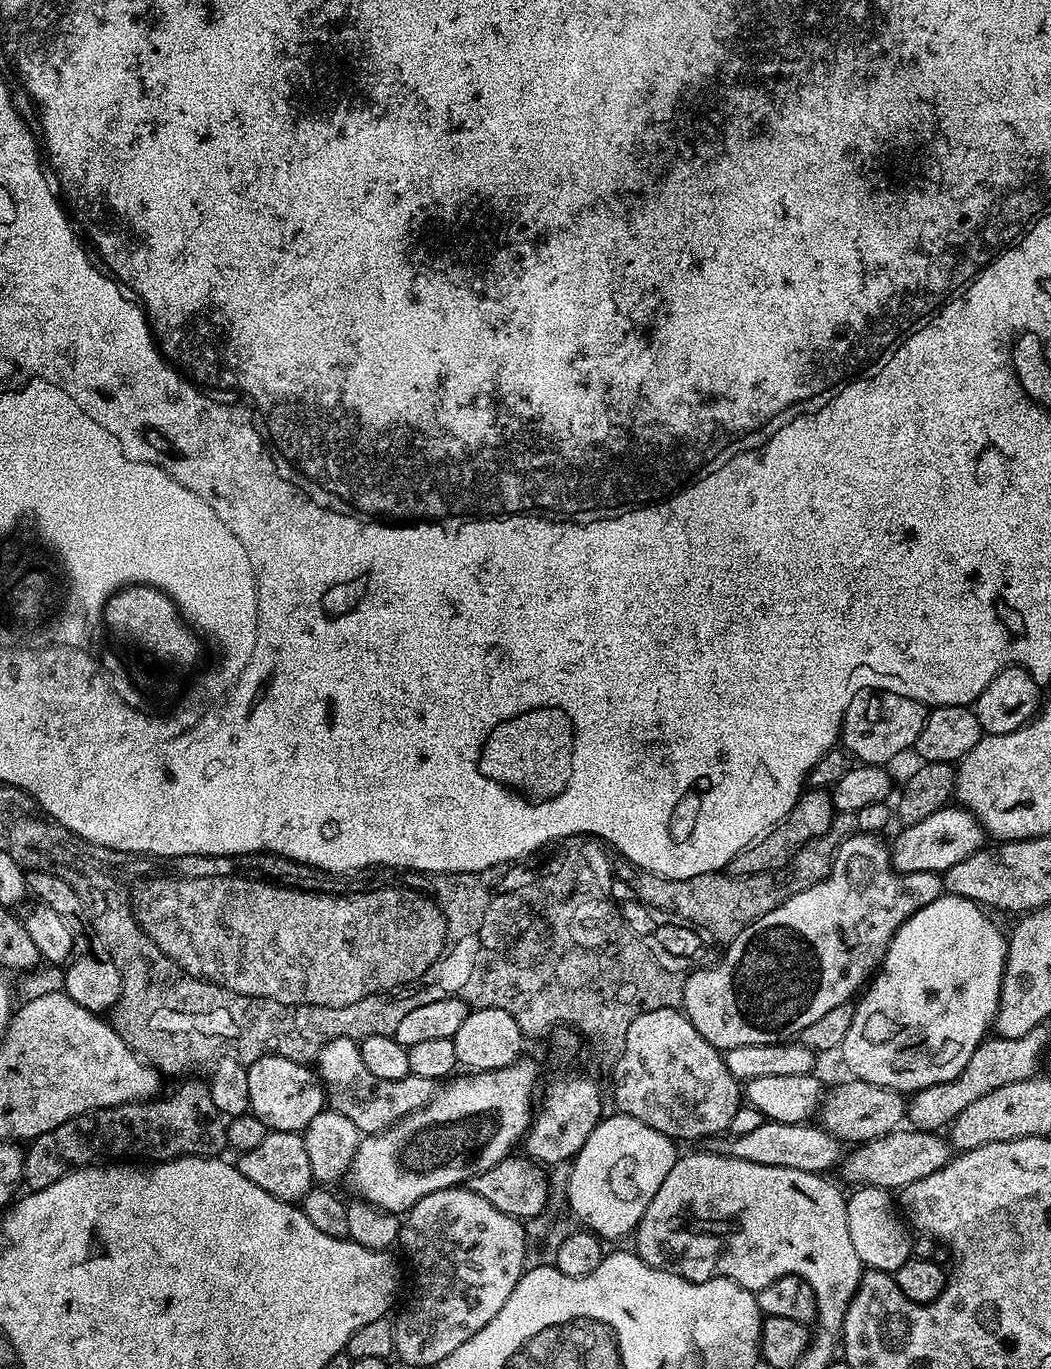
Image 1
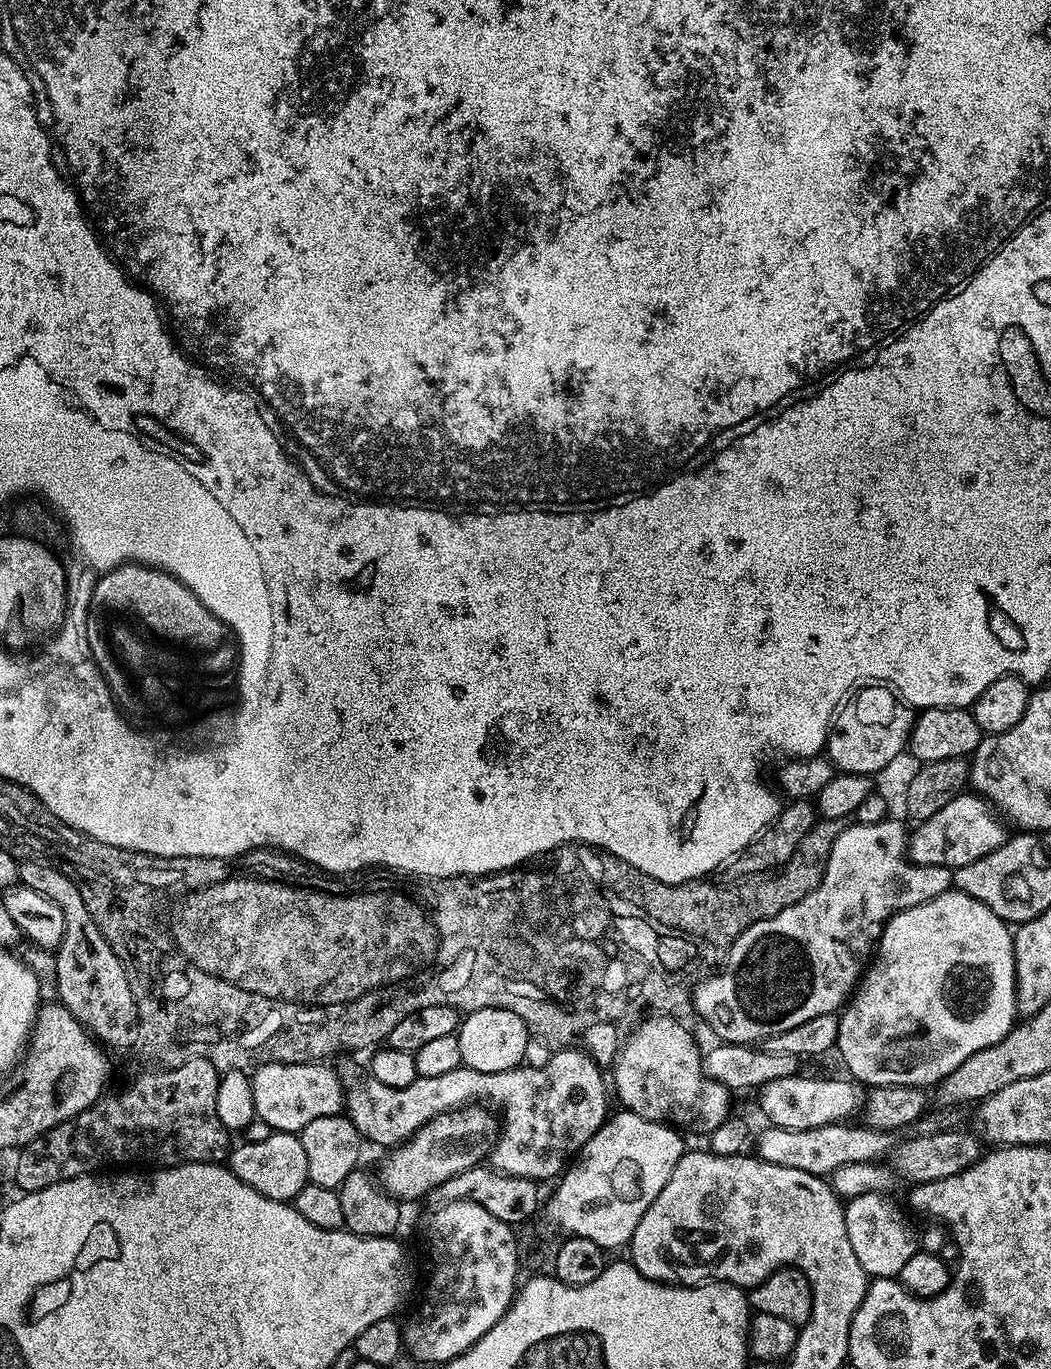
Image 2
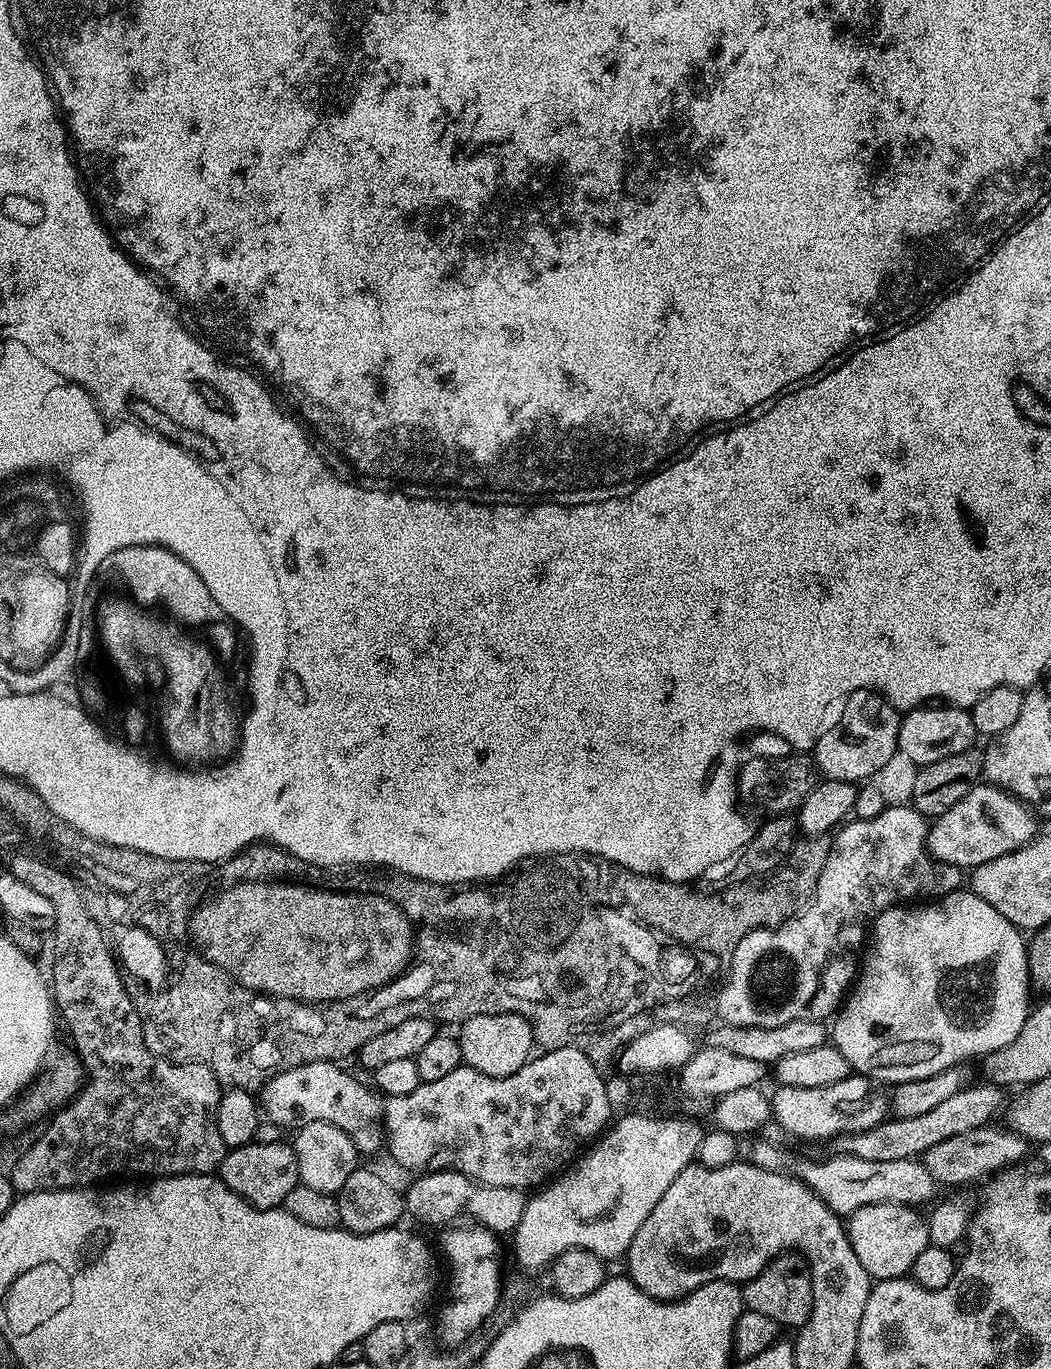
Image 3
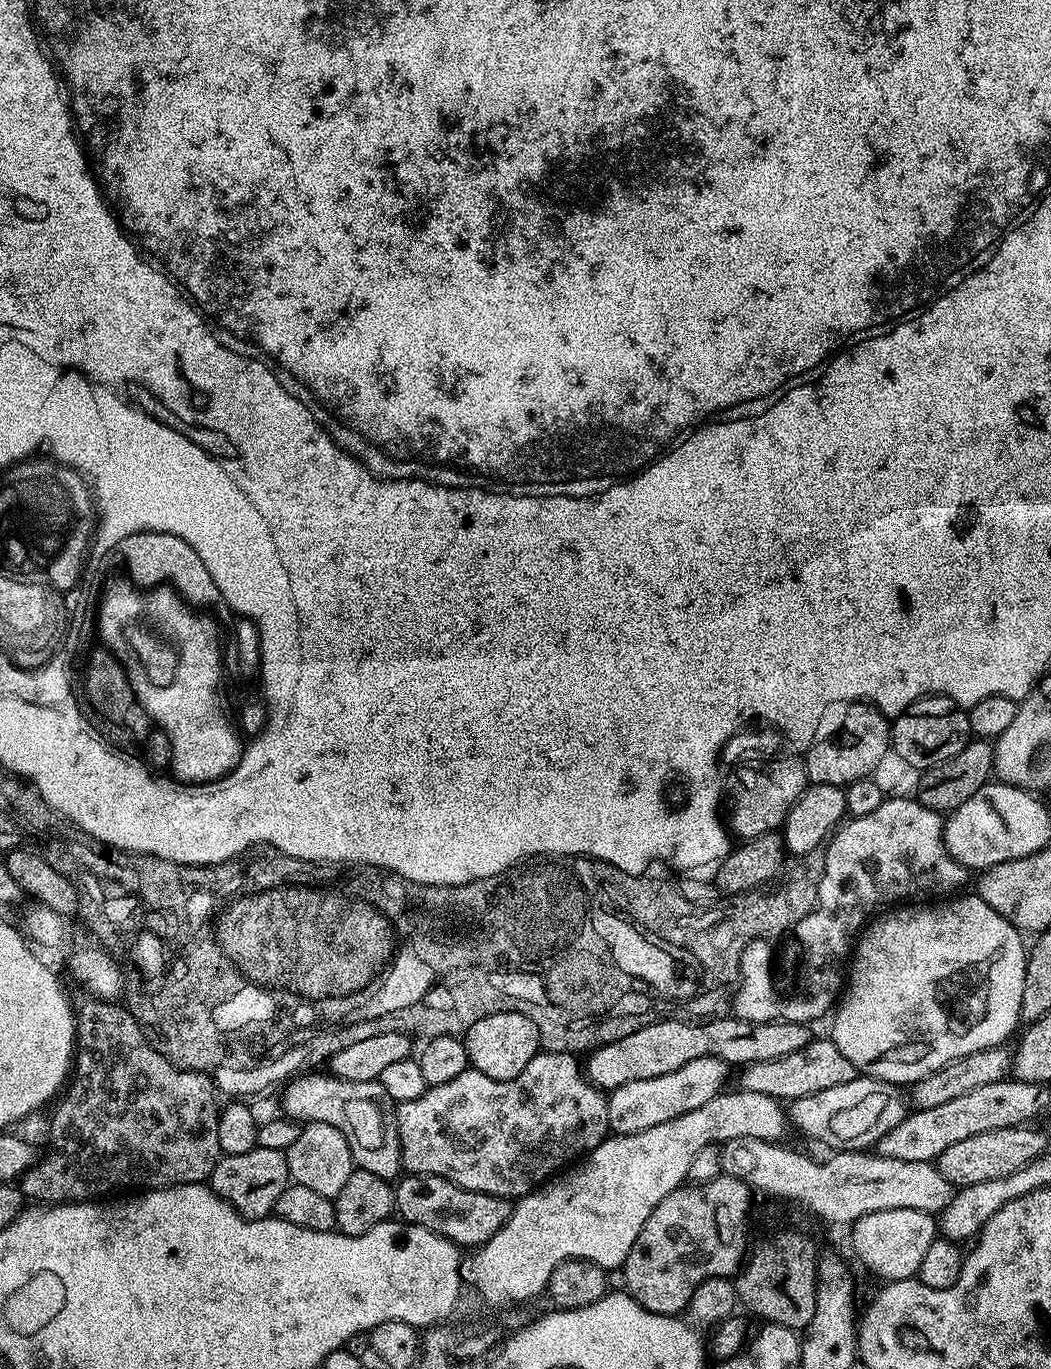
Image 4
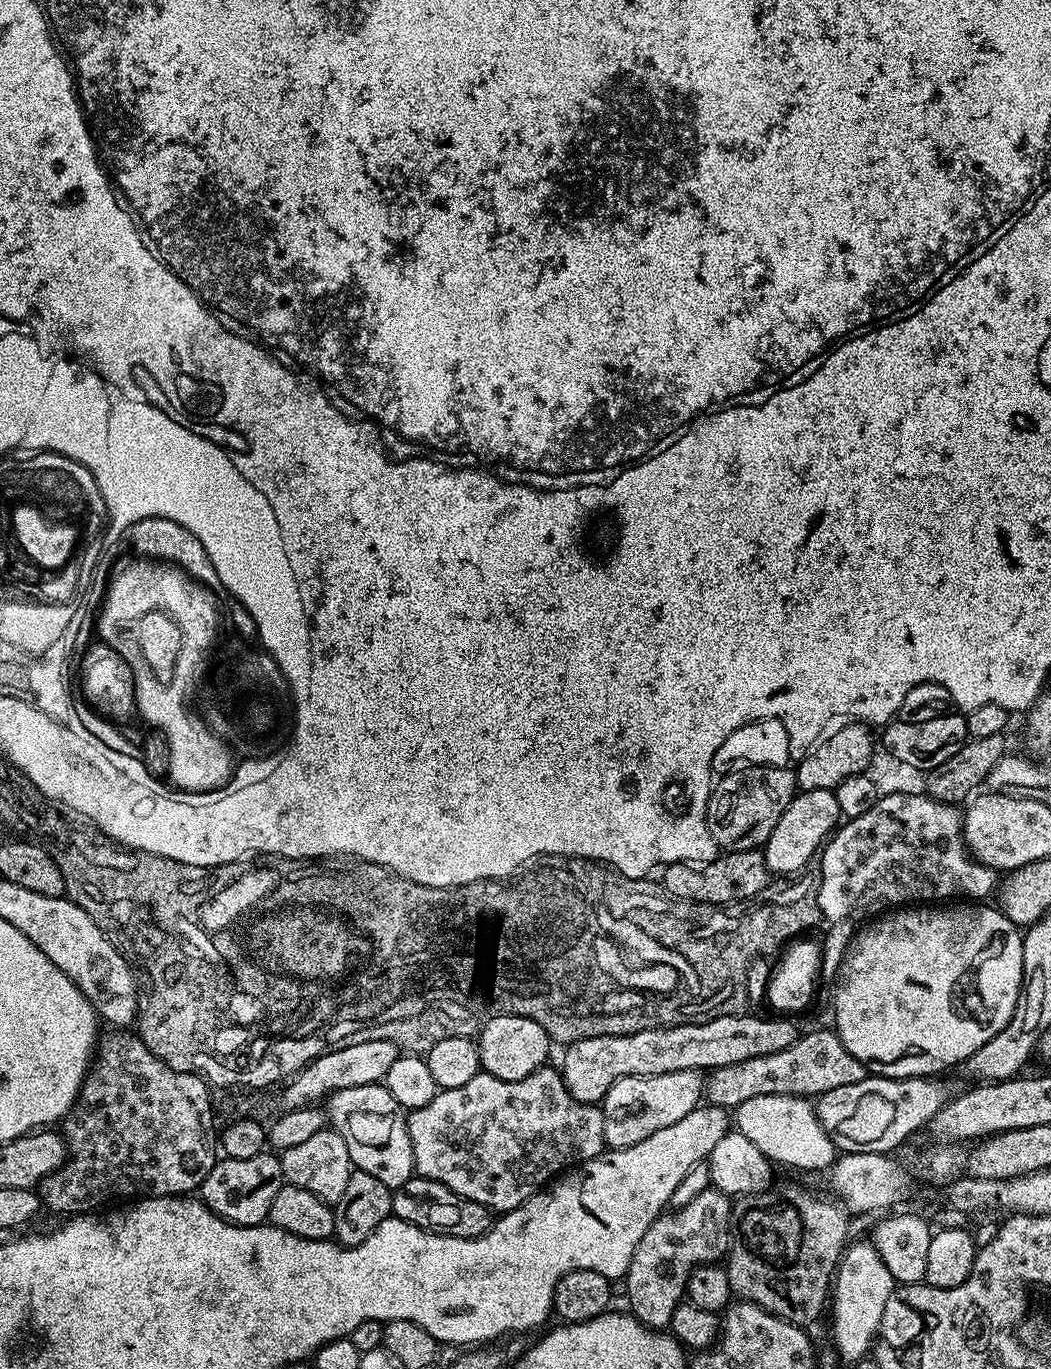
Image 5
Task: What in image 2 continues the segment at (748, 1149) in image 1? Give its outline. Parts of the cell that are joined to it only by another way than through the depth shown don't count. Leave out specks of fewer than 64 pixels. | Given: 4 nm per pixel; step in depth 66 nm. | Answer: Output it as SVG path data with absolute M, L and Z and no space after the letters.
M856 1122L827 1124L810 1130L786 1130L785 1128L765 1127L765 1132L755 1137L755 1155L774 1166L786 1166L790 1170L806 1170L806 1174L831 1177L842 1166L851 1164L871 1164L883 1161L884 1155L897 1147L897 1137L886 1130L861 1126Z

